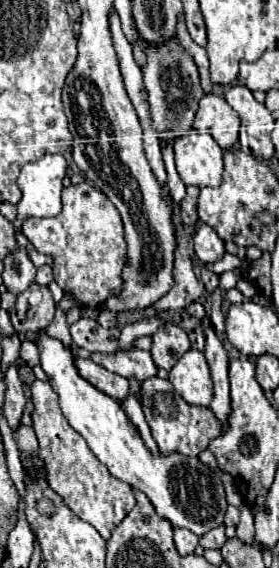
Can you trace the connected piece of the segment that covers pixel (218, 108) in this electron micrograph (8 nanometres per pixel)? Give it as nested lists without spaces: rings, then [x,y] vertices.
[[[206,94],[194,118],[194,128],[208,132],[222,150],[228,150],[238,140],[240,118],[222,96]]]

